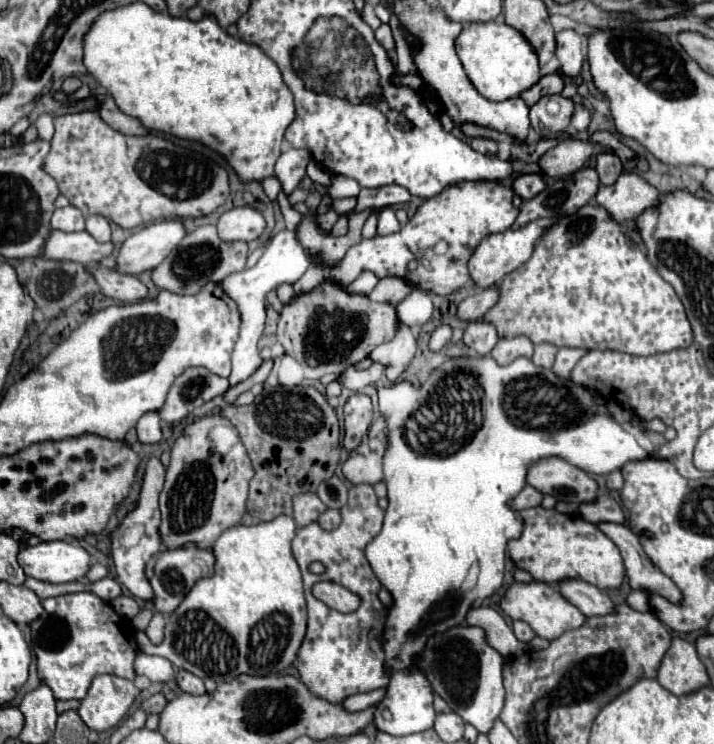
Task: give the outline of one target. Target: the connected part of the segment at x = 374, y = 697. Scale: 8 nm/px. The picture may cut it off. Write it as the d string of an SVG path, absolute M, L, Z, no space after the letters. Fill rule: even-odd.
M377 689L377 691L369 691L369 693L357 693L357 695L351 695L349 699L345 699L343 707L345 707L345 711L355 713L355 711L363 711L363 709L379 703L383 697L385 697L385 689Z

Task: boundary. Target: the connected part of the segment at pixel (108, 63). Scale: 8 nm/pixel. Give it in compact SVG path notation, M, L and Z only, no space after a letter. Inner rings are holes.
M145 3L105 11L85 35L83 63L89 75L111 93L117 107L137 117L147 129L203 143L223 155L243 183L261 183L267 177L275 177L273 167L281 155L285 131L295 119L293 93L285 87L279 67L261 47L231 37L213 17L201 21L177 19L169 13L157 13Z

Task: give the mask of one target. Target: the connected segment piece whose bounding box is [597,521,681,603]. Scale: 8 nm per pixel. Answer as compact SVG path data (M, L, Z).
M597 523L597 527L619 547L623 563L627 563L627 581L631 589L643 589L647 593L659 593L669 601L679 601L681 593L675 583L663 575L651 559L645 555L637 535L621 523Z

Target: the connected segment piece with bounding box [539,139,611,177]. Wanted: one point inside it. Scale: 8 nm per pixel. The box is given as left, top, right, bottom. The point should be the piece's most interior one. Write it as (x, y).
(569, 156)

